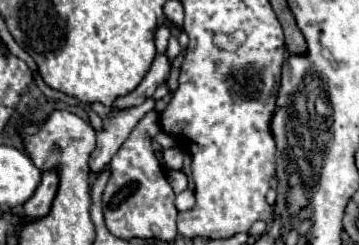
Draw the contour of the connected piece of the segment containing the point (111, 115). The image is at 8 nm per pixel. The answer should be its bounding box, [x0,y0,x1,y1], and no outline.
[89,98,155,172]

